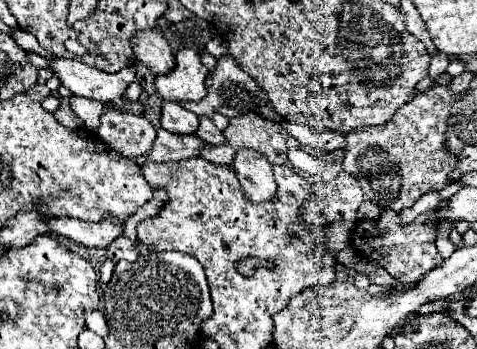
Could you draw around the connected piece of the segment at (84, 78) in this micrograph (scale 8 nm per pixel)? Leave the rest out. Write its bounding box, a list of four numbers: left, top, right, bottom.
[50,58,146,116]

